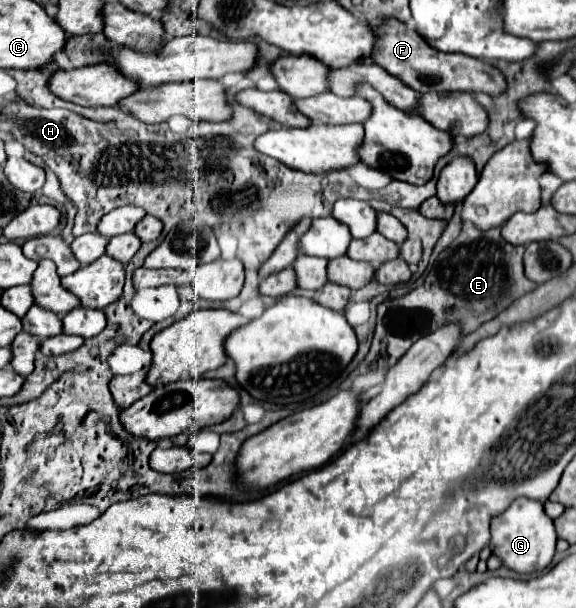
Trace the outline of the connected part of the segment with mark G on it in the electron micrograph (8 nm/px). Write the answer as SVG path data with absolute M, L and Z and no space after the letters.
M516 498L502 514L492 518L492 552L512 570L528 574L544 570L556 550L556 530L552 520L544 514L544 506L538 500Z

